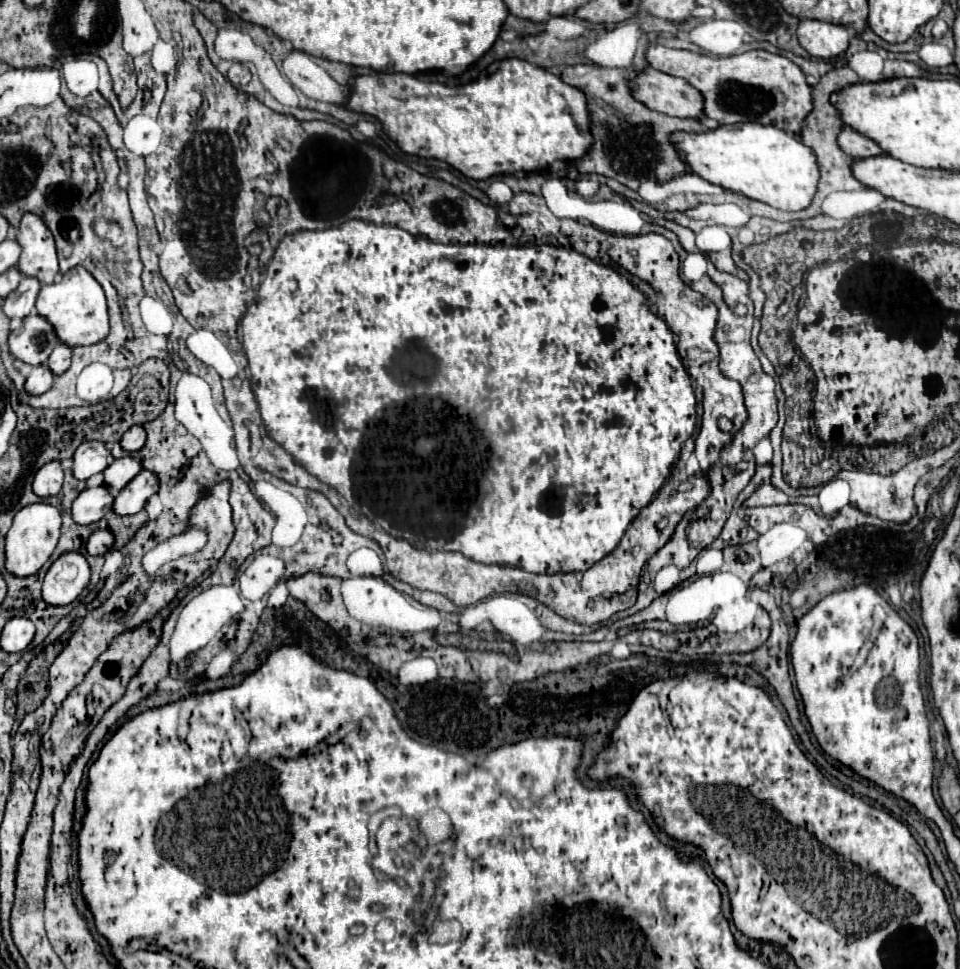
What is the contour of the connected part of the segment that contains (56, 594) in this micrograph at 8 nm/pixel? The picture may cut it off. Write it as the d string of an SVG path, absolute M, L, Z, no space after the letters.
M67 552L59 556L45 574L43 600L53 606L71 604L89 582L89 564L83 554Z

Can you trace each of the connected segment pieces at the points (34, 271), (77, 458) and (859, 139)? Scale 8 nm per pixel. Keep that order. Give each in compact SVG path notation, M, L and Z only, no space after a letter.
M25 214L15 240L21 246L21 258L17 264L19 272L37 278L41 284L53 284L59 274L57 252L53 234L47 230L43 220L35 214Z
M83 442L73 454L73 476L77 480L87 480L93 474L99 474L109 466L111 454L103 442Z
M843 128L837 134L837 144L841 146L841 150L851 156L851 158L865 158L865 156L875 156L875 154L883 154L883 150L869 138L861 136L859 132L851 130L851 128Z

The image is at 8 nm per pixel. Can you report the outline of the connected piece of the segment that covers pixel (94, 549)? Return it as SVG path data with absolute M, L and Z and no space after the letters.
M95 530L87 540L87 552L91 556L105 554L111 546L113 546L113 534L109 534L109 530Z

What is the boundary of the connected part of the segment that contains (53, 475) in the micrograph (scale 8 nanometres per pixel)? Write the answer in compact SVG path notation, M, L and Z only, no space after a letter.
M57 460L45 464L33 478L33 492L39 498L47 498L47 496L55 496L61 490L63 484L63 470L61 464Z

